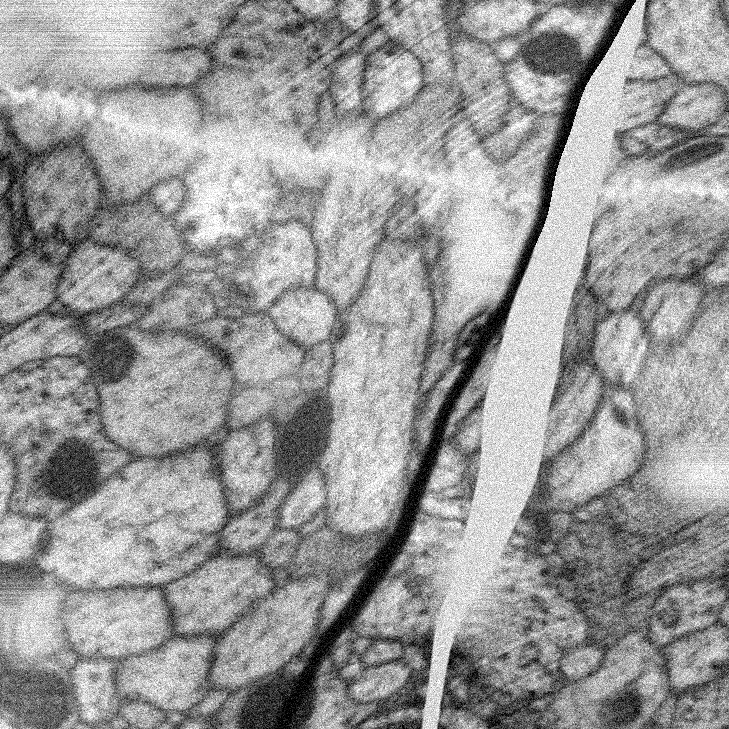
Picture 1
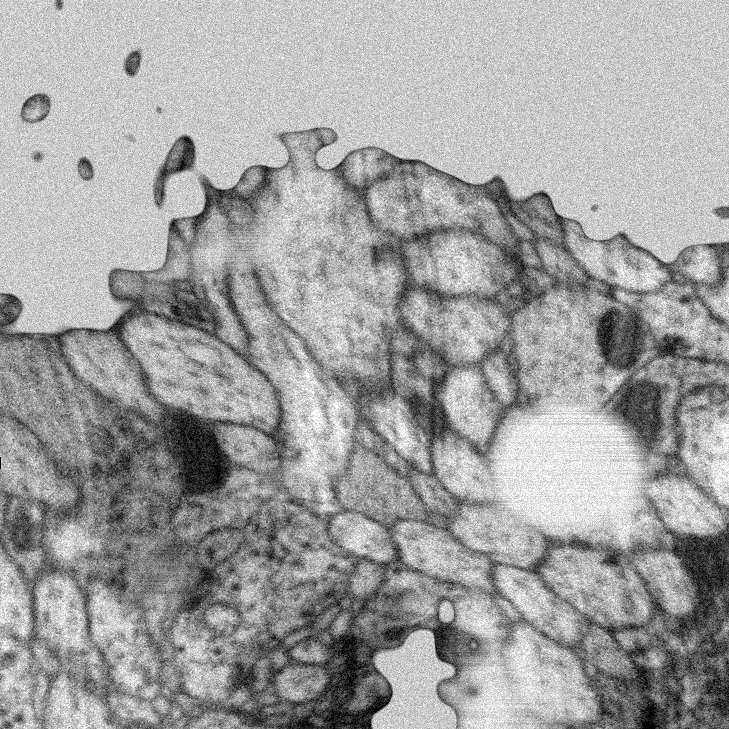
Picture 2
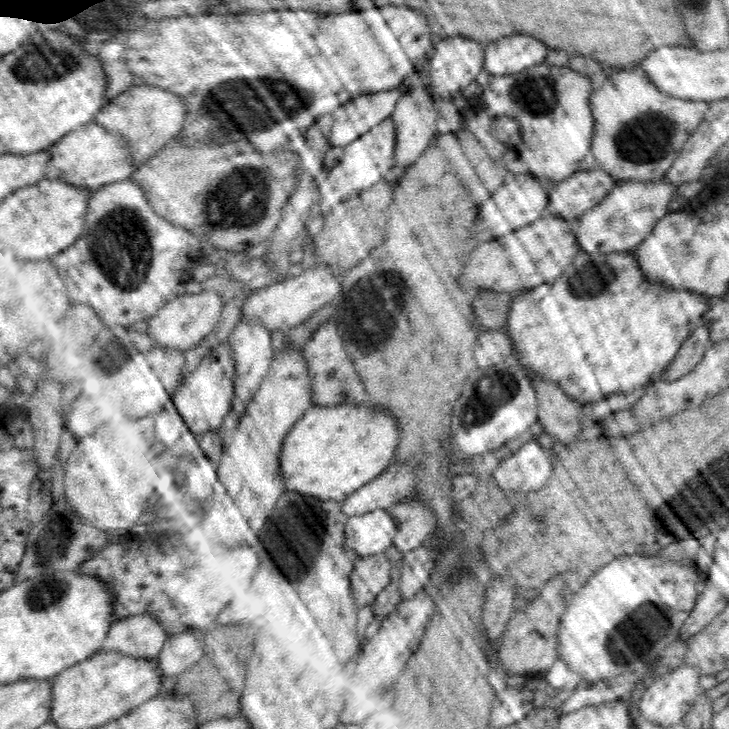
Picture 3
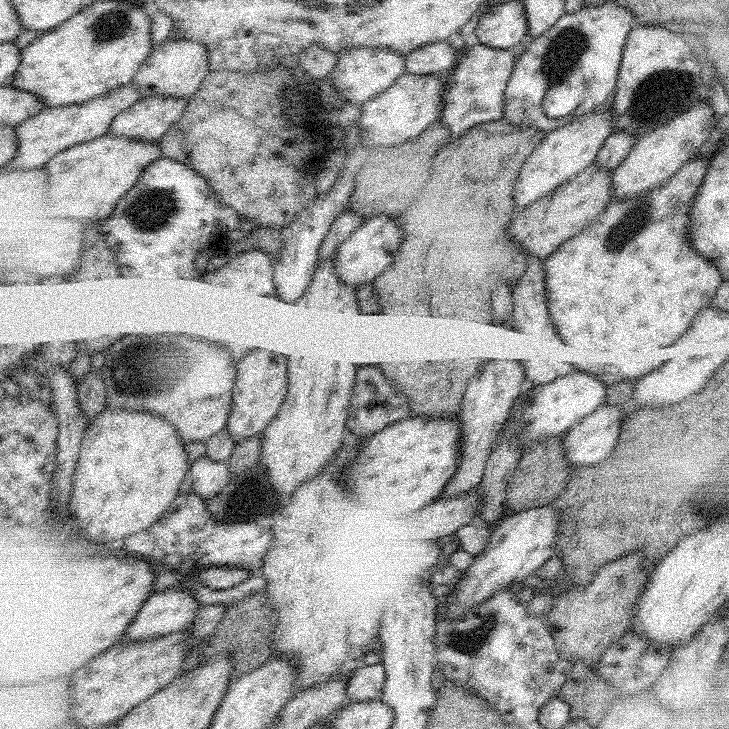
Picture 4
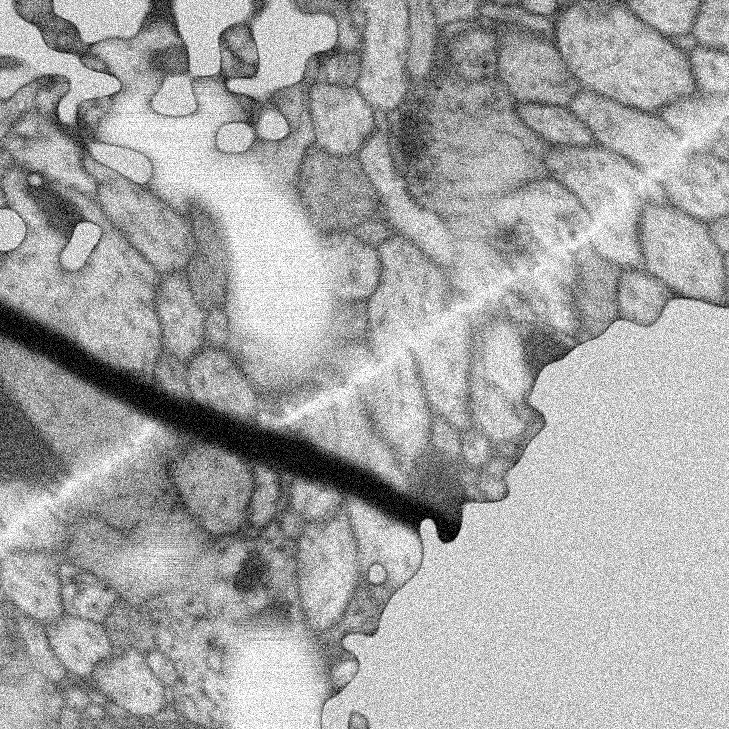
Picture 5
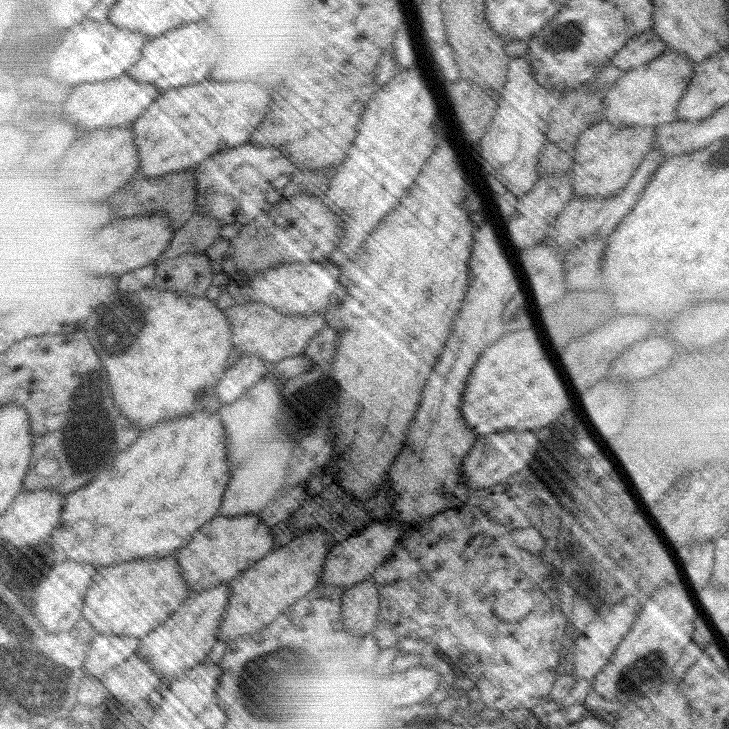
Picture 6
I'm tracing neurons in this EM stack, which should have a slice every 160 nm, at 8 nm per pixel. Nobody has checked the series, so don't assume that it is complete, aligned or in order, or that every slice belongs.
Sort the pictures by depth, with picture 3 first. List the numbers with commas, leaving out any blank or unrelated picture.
3, 4, 5, 1, 6, 2

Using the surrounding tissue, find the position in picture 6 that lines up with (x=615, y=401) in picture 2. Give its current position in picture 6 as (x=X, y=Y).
(x=123, y=384)

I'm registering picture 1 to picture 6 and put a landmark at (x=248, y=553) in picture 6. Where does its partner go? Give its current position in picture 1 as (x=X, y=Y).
(x=267, y=572)

